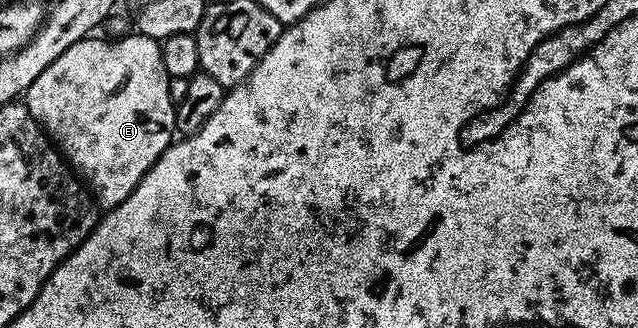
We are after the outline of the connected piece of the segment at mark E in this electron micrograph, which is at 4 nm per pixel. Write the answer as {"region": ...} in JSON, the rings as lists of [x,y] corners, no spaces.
{"region":[[[131,32],[127,38],[118,38],[115,42],[109,42],[106,38],[98,37],[87,36],[80,39],[76,44],[72,44],[72,48],[68,48],[54,63],[48,64],[48,68],[44,69],[44,72],[41,72],[40,76],[26,90],[24,105],[30,109],[30,114],[38,121],[39,126],[46,131],[46,137],[58,147],[62,157],[84,179],[95,203],[99,207],[109,208],[128,200],[128,196],[134,191],[136,184],[140,184],[140,180],[152,168],[152,164],[156,164],[156,160],[160,160],[160,156],[169,148],[171,142],[175,141],[174,111],[176,107],[172,104],[172,96],[170,95],[171,77],[164,68],[164,56],[159,39],[149,38],[137,32]]]}

